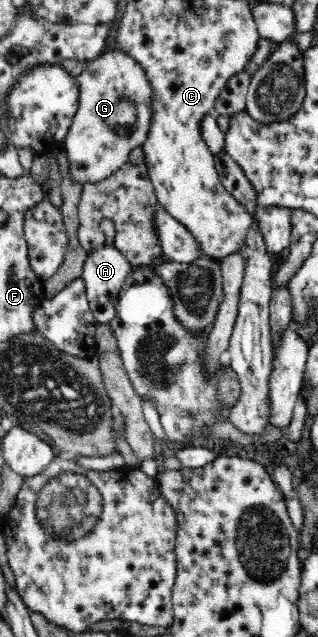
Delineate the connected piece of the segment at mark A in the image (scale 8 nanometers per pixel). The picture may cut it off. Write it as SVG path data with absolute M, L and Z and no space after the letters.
M107 244L86 257L82 278L98 323L109 323L115 317L119 290L134 269L118 249Z

